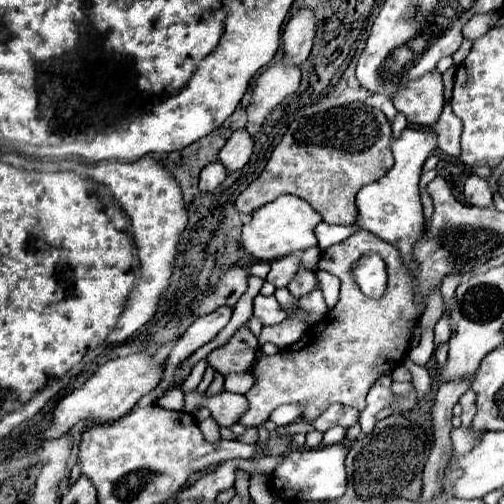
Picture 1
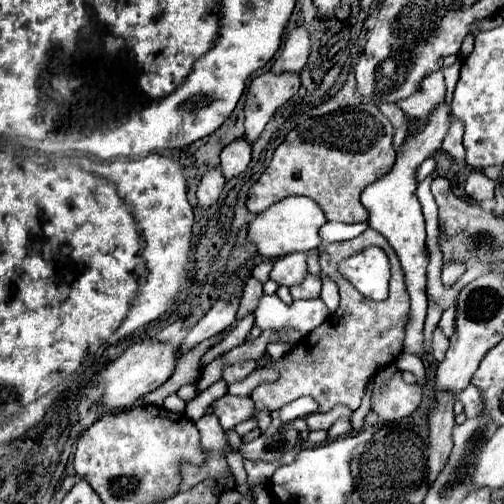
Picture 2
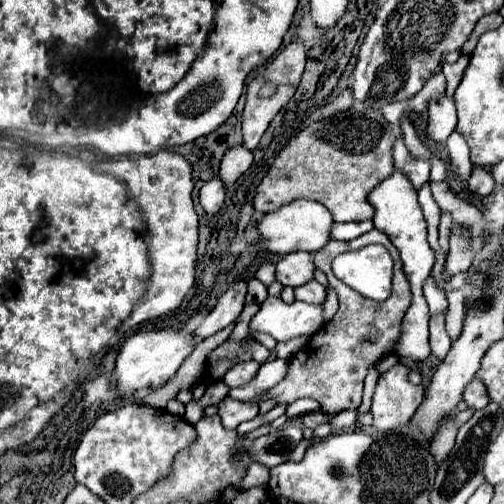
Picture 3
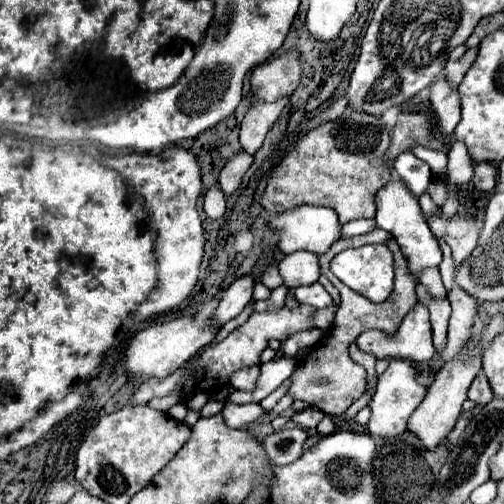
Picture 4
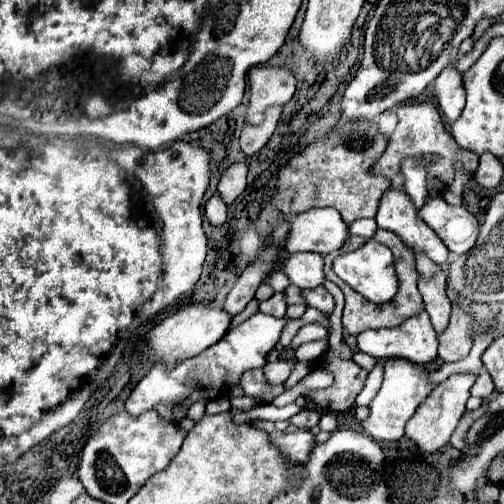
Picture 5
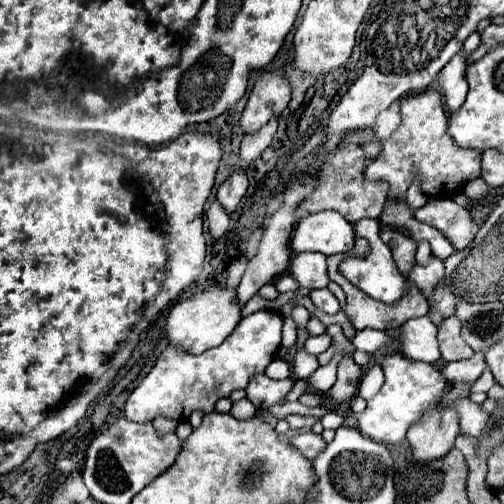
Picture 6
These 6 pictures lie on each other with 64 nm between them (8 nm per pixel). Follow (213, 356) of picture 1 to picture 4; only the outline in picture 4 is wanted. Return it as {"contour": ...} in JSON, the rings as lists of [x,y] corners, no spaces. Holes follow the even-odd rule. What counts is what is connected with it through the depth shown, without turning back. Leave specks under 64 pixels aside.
{"contour":[[[248,366],[248,368],[240,368],[234,374],[230,374],[230,386],[238,388],[238,390],[252,390],[256,384],[256,378],[260,374],[260,366]]]}

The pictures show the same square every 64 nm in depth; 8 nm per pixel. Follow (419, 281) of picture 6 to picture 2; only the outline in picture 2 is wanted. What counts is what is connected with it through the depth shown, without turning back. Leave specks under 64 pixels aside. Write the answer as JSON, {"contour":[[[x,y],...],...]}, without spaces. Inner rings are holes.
{"contour":[[[434,330],[434,338],[432,338],[432,356],[442,362],[444,356],[446,356],[446,350],[448,350],[448,338],[440,332],[440,330]]]}

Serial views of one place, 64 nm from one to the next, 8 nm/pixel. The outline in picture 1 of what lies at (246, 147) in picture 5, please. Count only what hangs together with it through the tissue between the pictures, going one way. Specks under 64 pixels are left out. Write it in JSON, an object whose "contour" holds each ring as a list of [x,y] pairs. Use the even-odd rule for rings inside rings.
{"contour":[[[276,62],[270,68],[266,68],[254,86],[252,102],[246,108],[248,112],[248,132],[254,136],[264,118],[274,110],[276,104],[280,104],[286,96],[294,94],[300,86],[300,66]]]}

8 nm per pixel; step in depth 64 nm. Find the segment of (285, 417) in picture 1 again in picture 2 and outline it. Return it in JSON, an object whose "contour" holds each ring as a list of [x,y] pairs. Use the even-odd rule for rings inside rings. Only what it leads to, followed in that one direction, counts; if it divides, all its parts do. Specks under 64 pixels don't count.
{"contour":[[[300,398],[300,400],[294,400],[294,402],[286,404],[286,406],[282,406],[278,410],[278,416],[280,416],[280,420],[284,424],[288,424],[288,422],[292,422],[296,418],[304,418],[304,416],[308,416],[312,412],[316,412],[316,402],[312,398]]]}

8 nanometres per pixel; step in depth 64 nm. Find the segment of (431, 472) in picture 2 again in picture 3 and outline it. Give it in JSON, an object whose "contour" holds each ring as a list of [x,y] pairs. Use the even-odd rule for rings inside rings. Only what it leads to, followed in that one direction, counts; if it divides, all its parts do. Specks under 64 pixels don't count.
{"contour":[[[448,418],[430,442],[430,454],[434,456],[434,462],[438,466],[448,458],[448,454],[454,446],[454,438],[456,438],[456,422],[452,418]]]}

